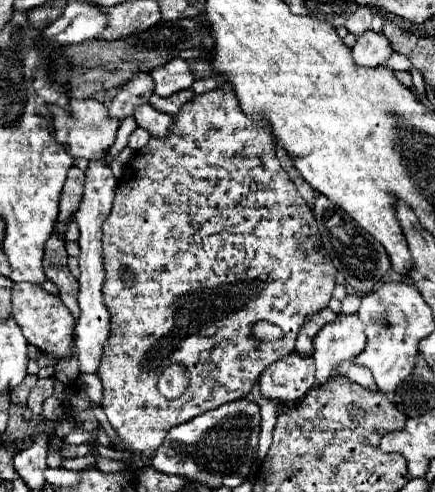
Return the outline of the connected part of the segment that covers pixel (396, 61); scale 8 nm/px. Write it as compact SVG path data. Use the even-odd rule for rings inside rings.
M392 53L392 55L390 55L390 59L384 63L384 67L394 69L394 71L408 71L412 65L410 65L410 61L406 61L402 55Z

